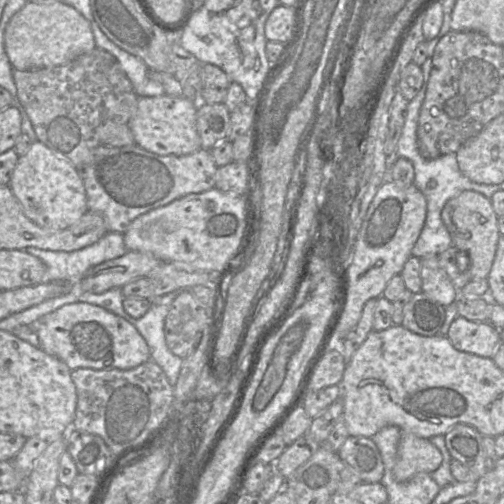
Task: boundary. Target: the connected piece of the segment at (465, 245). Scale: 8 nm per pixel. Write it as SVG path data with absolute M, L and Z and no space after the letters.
M465 190L445 204L441 218L450 233L452 245L466 251L470 257L471 280L488 278L501 236L491 199L478 192Z

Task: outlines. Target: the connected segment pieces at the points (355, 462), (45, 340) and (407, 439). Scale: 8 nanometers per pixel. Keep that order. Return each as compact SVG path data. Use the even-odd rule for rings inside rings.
M349 436L337 453L357 471L362 482L381 481L384 464L378 447L370 437Z
M67 304L35 323L34 330L43 351L62 360L71 370L128 370L151 359L149 346L137 329L124 318L97 305Z
M401 431L393 468L396 481L406 482L420 472L432 473L441 462L441 452L429 439Z

